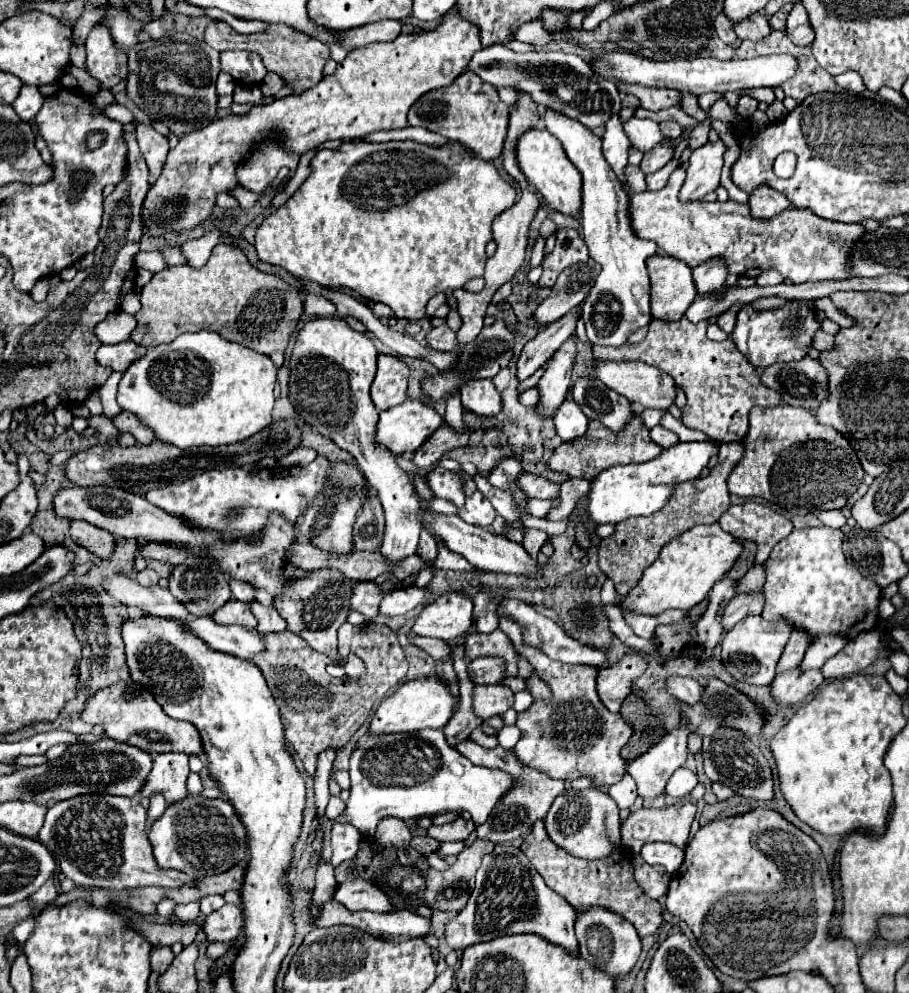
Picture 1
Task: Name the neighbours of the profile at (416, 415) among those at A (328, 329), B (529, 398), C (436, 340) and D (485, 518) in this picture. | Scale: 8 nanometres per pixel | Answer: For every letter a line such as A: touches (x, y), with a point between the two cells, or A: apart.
A: touches (379, 441)
B: apart
C: apart
D: apart

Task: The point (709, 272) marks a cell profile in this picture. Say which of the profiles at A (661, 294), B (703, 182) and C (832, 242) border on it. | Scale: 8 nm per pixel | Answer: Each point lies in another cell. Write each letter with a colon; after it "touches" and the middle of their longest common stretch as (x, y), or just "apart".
A: touches (693, 282)
B: apart
C: touches (713, 260)

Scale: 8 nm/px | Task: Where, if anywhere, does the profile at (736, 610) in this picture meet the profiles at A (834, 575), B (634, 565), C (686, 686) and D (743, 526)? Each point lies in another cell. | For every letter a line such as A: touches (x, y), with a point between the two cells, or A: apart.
A: touches (764, 601)
B: apart
C: apart
D: apart

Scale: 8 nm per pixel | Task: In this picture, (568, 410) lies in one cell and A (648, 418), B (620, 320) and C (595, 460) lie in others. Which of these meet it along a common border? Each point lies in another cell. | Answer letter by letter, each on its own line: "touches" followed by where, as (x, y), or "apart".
A: apart
B: apart
C: touches (579, 437)

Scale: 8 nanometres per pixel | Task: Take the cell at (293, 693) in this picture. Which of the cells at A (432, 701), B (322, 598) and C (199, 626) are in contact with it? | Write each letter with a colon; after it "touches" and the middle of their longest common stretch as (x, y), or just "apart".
A: touches (388, 694)
B: touches (310, 645)
C: touches (263, 652)

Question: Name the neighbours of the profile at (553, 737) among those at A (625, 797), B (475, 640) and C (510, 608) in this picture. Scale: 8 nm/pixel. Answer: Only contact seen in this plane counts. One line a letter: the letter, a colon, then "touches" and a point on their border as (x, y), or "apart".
A: touches (616, 781)
B: touches (509, 639)
C: touches (542, 651)

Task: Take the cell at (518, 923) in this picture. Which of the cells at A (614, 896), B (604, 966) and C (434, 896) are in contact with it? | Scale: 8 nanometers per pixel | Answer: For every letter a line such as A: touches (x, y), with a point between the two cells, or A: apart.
A: touches (545, 881)
B: touches (576, 935)
C: touches (474, 881)

